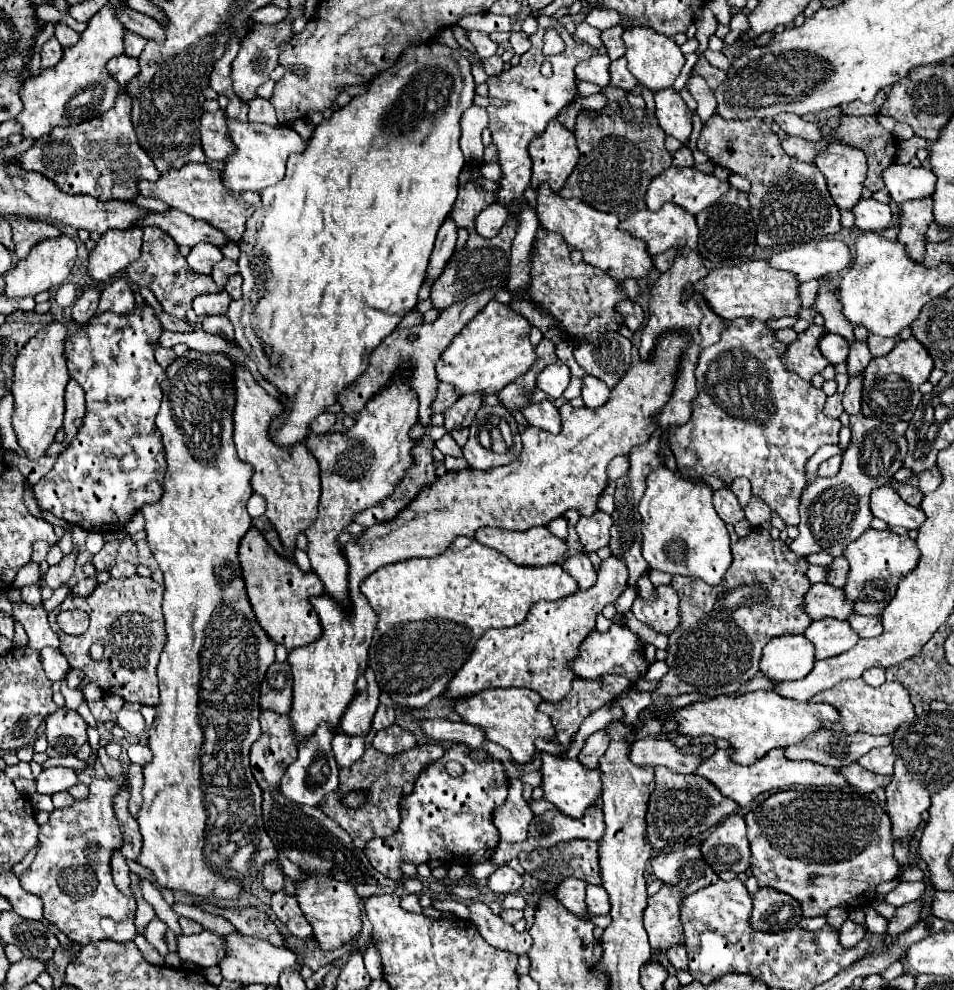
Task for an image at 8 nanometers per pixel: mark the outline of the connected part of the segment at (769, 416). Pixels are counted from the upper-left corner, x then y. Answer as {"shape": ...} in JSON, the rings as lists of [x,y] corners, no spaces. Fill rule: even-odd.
{"shape":[[[734,319],[722,331],[716,345],[704,349],[696,365],[698,397],[694,399],[692,417],[684,425],[670,427],[670,449],[674,451],[678,471],[686,477],[718,475],[728,485],[736,477],[748,477],[752,493],[762,497],[786,525],[798,525],[800,493],[806,487],[808,459],[828,443],[838,443],[840,421],[822,413],[826,393],[786,369],[782,355],[788,345],[774,337],[774,331],[762,321]]]}

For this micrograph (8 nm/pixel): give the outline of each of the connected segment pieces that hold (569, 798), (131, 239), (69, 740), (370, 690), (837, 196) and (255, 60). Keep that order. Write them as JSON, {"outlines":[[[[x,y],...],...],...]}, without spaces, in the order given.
{"outlines":[[[[542,753],[542,791],[544,799],[550,801],[560,813],[570,817],[582,817],[584,809],[596,803],[596,797],[602,791],[602,781],[598,769],[586,769],[578,759],[562,759],[550,753]]],[[[112,229],[102,235],[96,249],[90,253],[88,273],[94,281],[104,283],[114,279],[132,261],[140,257],[142,229]]],[[[66,707],[56,709],[44,723],[48,735],[48,757],[76,755],[76,751],[88,741],[88,723],[78,715],[78,711]]],[[[366,667],[364,677],[368,681],[368,687],[354,695],[354,701],[350,701],[350,707],[340,719],[340,731],[344,731],[346,735],[366,735],[370,731],[372,717],[378,707],[380,689],[370,667]]],[[[832,141],[814,159],[816,167],[824,173],[828,191],[838,209],[852,209],[860,201],[866,175],[866,155],[858,147]]],[[[286,17],[280,23],[274,25],[262,25],[254,23],[254,29],[250,29],[250,37],[240,43],[238,57],[232,63],[232,81],[234,81],[234,91],[242,101],[252,101],[256,97],[256,89],[270,79],[270,73],[278,65],[278,53],[284,49],[284,45],[292,37],[292,21]]]]}

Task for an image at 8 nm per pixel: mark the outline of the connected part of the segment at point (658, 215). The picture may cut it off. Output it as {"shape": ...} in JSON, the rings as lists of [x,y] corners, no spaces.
{"shape":[[[666,203],[662,205],[660,211],[636,211],[632,213],[626,221],[622,221],[618,225],[622,231],[628,231],[632,237],[640,239],[646,243],[646,251],[650,255],[658,255],[664,253],[672,247],[696,247],[698,245],[698,227],[696,227],[696,219],[694,215],[686,213],[682,207],[674,205],[674,203]]]}

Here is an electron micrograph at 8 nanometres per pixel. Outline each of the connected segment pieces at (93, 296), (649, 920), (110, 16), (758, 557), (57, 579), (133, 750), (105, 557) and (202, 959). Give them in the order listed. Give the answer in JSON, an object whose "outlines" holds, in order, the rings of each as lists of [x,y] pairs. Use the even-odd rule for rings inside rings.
{"outlines":[[[[84,287],[82,293],[78,295],[74,307],[72,307],[72,317],[74,317],[74,321],[86,325],[86,321],[96,315],[98,299],[100,299],[100,291],[98,291],[96,287]]],[[[662,887],[654,897],[648,899],[644,909],[644,929],[648,933],[650,945],[656,949],[668,949],[684,941],[682,923],[678,911],[682,905],[682,895],[674,887]]],[[[108,3],[106,9],[102,9],[88,21],[86,31],[80,35],[80,41],[72,47],[64,47],[58,65],[44,69],[38,77],[22,85],[18,95],[24,103],[24,109],[16,117],[16,121],[22,123],[24,137],[40,139],[42,135],[48,135],[54,127],[68,127],[74,123],[94,119],[98,113],[104,113],[110,109],[110,105],[114,105],[120,85],[114,79],[110,79],[106,61],[124,53],[124,31],[126,27],[118,21],[116,9]]],[[[756,527],[732,545],[732,555],[732,567],[716,587],[698,577],[674,575],[672,587],[680,597],[680,627],[668,635],[668,673],[660,679],[660,687],[650,693],[637,693],[633,689],[620,693],[618,703],[626,713],[624,723],[638,723],[638,713],[646,709],[654,697],[678,697],[684,693],[718,697],[738,691],[758,673],[762,647],[772,637],[804,633],[810,625],[810,617],[806,617],[802,605],[810,587],[806,579],[808,563],[792,553],[788,543]],[[702,621],[704,637],[682,637]]],[[[72,551],[70,555],[66,555],[66,557],[62,559],[60,565],[50,567],[50,569],[44,573],[46,585],[48,585],[50,589],[62,587],[62,585],[72,577],[72,573],[74,573],[74,561],[76,561],[76,553]]],[[[134,743],[134,745],[128,747],[128,757],[130,757],[132,763],[136,763],[136,765],[140,765],[140,767],[144,767],[144,765],[148,765],[148,763],[152,761],[150,747],[144,747],[144,745],[140,745],[140,743]]],[[[114,541],[112,543],[106,543],[102,547],[102,551],[92,557],[92,565],[96,567],[96,571],[108,571],[108,569],[114,567],[118,547],[120,547],[120,543],[114,543]]],[[[202,931],[198,935],[178,935],[176,937],[176,953],[182,961],[200,965],[200,967],[212,967],[222,959],[224,953],[224,941],[220,935],[212,931]]]]}

